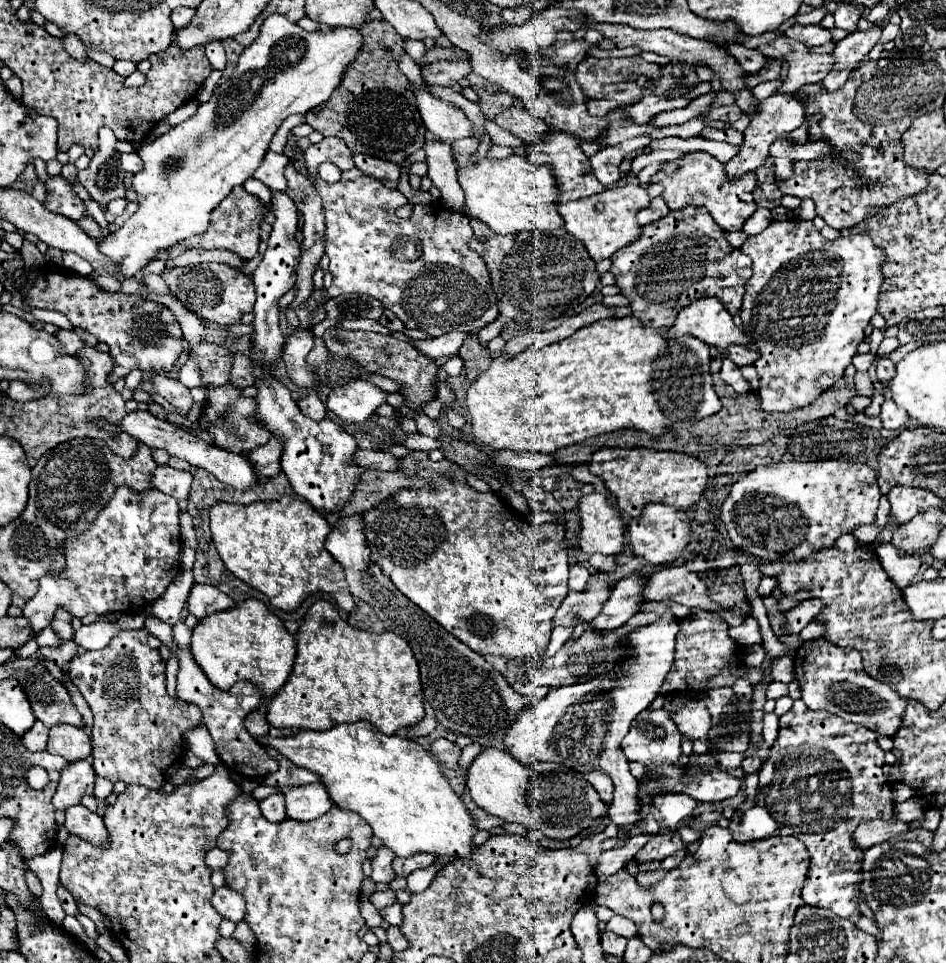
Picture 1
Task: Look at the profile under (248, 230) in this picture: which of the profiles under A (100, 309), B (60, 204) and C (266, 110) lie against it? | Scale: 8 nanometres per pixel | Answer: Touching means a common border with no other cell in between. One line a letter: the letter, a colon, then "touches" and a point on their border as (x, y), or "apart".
A: apart
B: apart
C: touches (210, 215)

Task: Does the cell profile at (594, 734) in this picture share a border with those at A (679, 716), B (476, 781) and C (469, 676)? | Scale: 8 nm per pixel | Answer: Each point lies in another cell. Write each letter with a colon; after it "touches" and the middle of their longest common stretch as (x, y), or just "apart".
A: apart
B: touches (543, 762)
C: touches (513, 722)

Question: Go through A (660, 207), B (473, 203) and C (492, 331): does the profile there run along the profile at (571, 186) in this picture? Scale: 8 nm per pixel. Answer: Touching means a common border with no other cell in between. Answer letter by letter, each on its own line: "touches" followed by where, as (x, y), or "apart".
A: apart
B: touches (553, 173)
C: apart

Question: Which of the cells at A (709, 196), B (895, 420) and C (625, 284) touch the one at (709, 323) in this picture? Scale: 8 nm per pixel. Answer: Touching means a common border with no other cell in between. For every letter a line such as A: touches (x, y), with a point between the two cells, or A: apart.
A: apart
B: apart
C: touches (698, 300)

